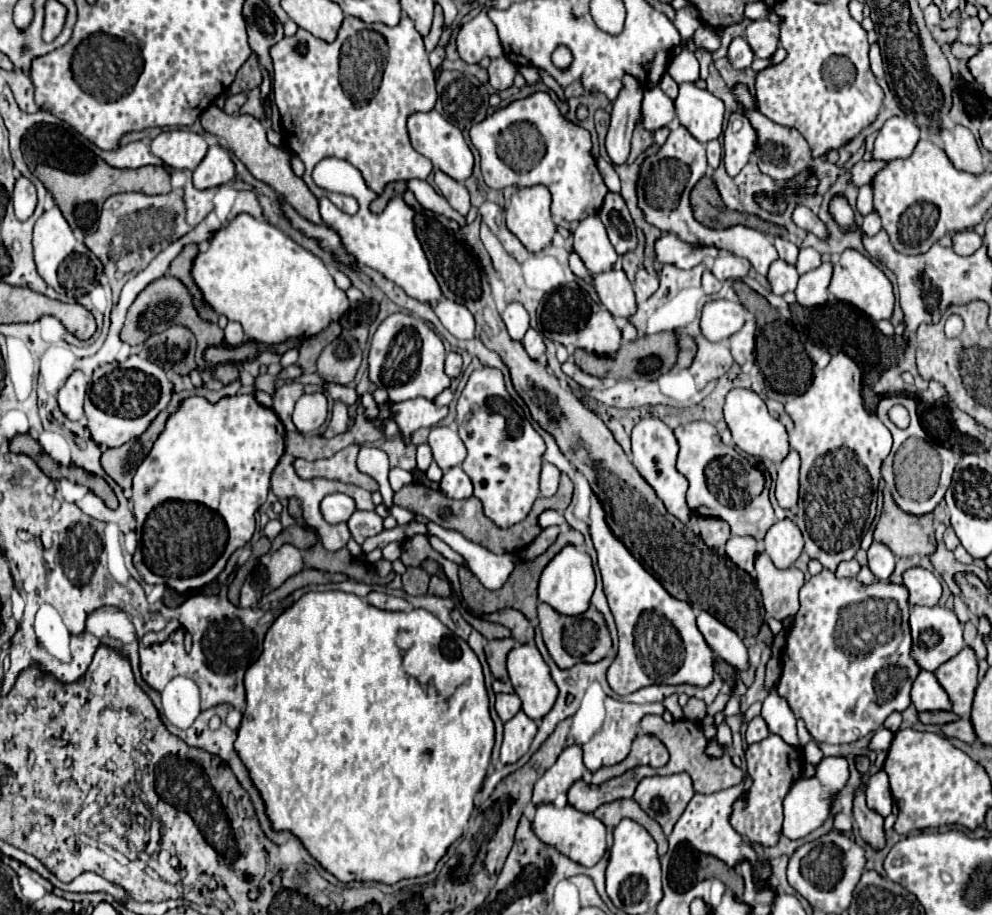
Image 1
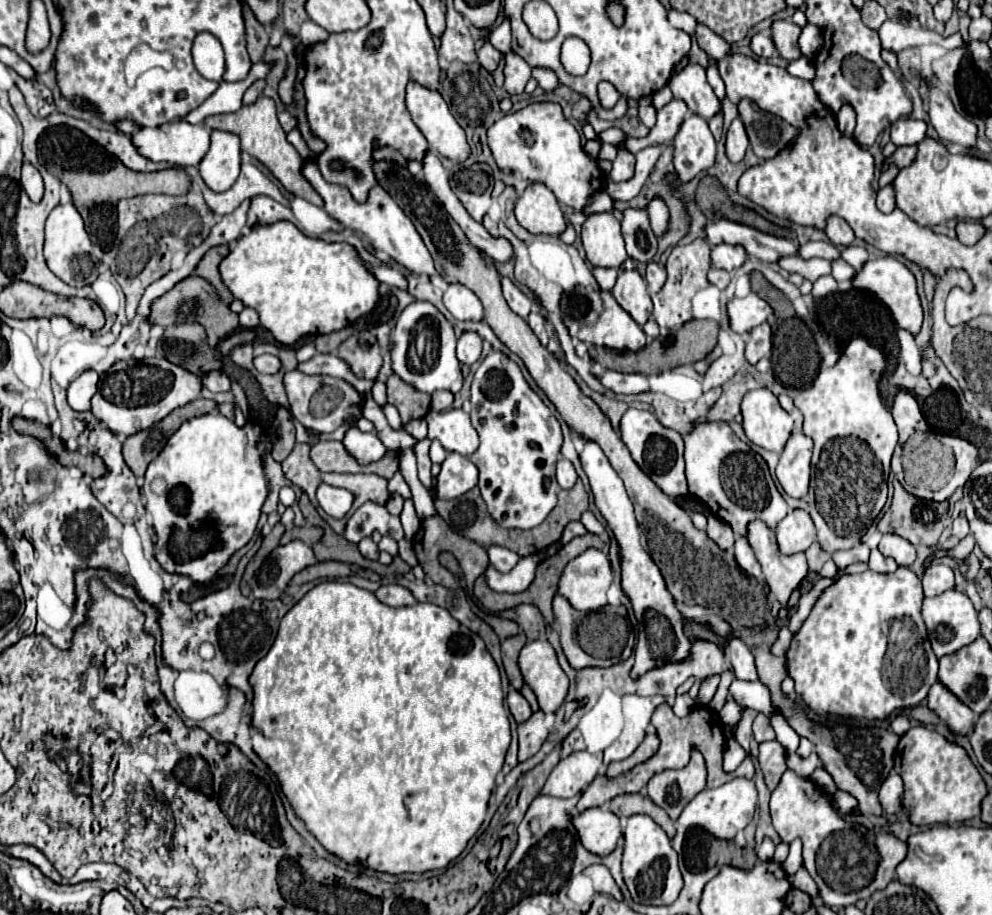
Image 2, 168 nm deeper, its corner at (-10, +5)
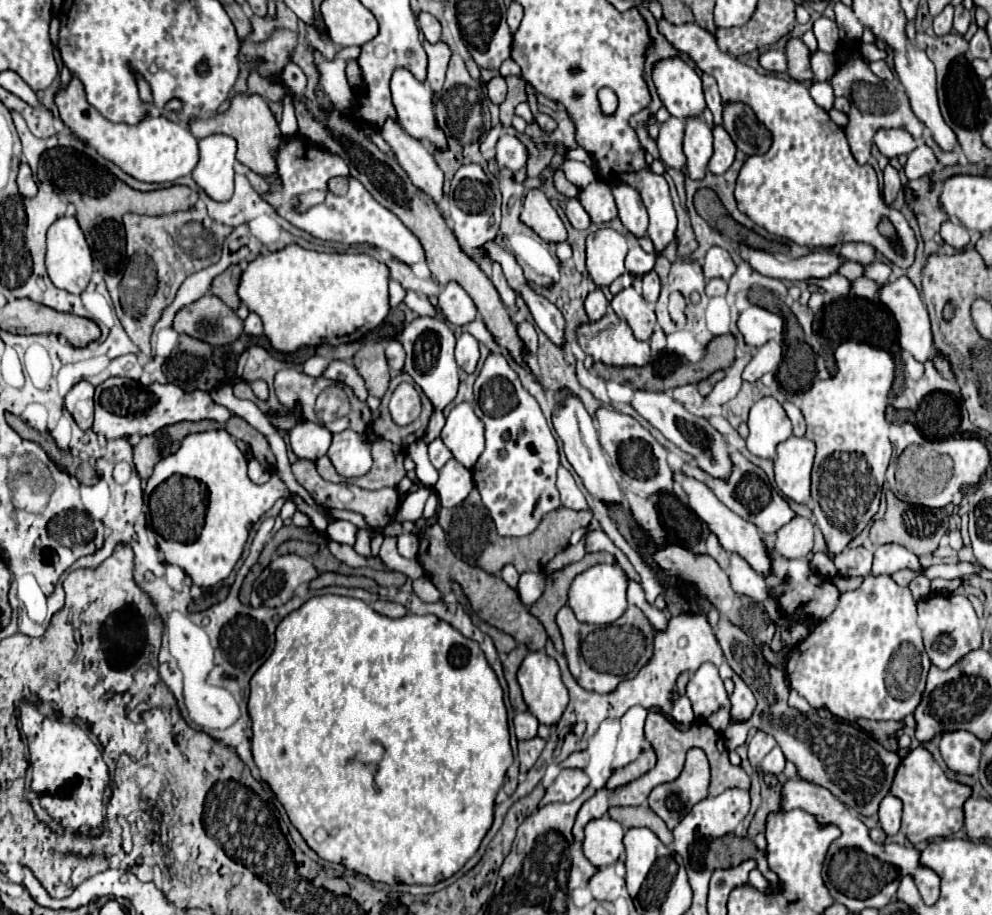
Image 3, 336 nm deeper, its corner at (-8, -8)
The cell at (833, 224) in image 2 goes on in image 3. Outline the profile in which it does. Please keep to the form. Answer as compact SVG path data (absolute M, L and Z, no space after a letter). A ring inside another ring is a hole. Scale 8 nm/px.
M845 243L839 247L839 255L849 261L857 261L861 265L871 265L875 261L875 247L867 243Z

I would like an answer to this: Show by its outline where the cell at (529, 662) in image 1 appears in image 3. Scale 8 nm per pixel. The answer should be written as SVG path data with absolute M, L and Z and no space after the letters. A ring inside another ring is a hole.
M537 651L537 653L529 653L521 667L519 667L519 673L517 673L517 679L519 679L519 685L523 689L523 699L529 707L529 711L539 719L539 723L543 725L555 725L567 703L569 703L569 693L567 693L567 687L563 685L561 681L561 673L559 673L559 665L555 659L551 659L547 653L543 651Z

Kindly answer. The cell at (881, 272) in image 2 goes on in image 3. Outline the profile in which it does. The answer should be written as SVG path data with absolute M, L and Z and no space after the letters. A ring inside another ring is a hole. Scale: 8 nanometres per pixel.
M899 277L897 281L889 281L881 287L881 301L891 309L891 313L897 319L899 325L899 345L903 351L909 351L917 361L927 363L933 361L937 373L941 373L941 377L955 381L955 375L951 371L951 363L947 357L941 357L939 351L933 345L933 333L931 333L931 321L929 321L929 313L927 307L921 301L921 295L917 291L917 287L907 279L907 277Z

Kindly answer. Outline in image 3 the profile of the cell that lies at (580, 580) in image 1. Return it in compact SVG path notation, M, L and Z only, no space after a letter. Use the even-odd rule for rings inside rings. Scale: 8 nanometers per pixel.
M595 565L577 575L569 589L569 607L581 623L611 625L627 609L627 575L619 565Z

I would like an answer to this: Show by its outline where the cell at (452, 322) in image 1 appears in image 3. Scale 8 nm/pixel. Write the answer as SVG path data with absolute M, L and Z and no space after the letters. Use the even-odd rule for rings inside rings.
M455 281L447 283L441 289L441 293L439 293L439 309L443 311L447 321L457 325L457 327L463 327L463 325L471 323L477 317L477 307L475 307L473 299Z

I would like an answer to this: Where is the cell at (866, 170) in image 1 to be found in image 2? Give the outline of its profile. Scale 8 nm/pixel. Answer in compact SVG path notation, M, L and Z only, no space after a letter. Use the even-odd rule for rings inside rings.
M901 146L901 148L897 148L895 152L893 152L893 156L889 156L889 158L885 158L885 162L883 162L883 172L891 166L891 164L895 164L897 168L905 168L905 166L909 166L911 162L913 162L913 158L915 158L915 146Z

